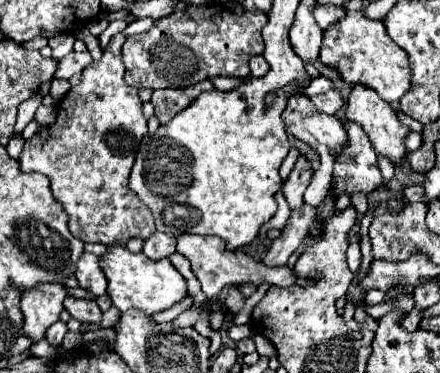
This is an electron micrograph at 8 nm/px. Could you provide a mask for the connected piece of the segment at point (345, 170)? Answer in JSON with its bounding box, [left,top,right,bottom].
[331,121,381,197]

